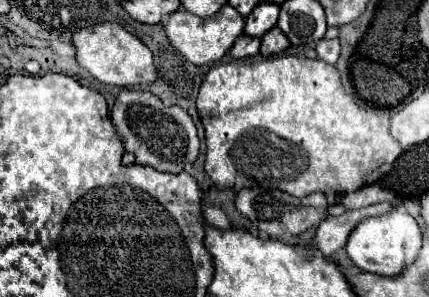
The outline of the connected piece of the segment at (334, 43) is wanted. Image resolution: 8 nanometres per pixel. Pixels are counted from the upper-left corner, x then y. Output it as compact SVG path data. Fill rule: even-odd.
M322 39L318 45L316 45L316 53L322 61L326 63L332 63L336 65L336 59L340 55L340 41L338 39Z

